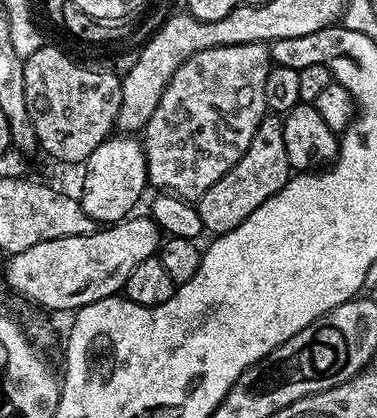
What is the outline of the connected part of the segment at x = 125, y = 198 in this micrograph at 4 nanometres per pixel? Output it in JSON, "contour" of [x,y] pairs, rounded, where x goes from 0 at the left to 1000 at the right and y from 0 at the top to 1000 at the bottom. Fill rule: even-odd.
{"contour":[[[292,330],[268,342],[220,395],[225,433],[210,476],[220,502],[260,538],[286,541],[334,524],[390,452],[390,388],[377,337],[363,330]]]}

